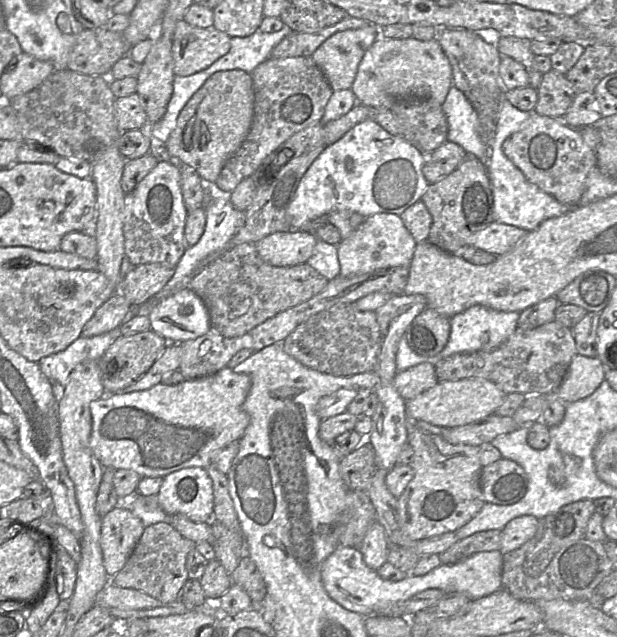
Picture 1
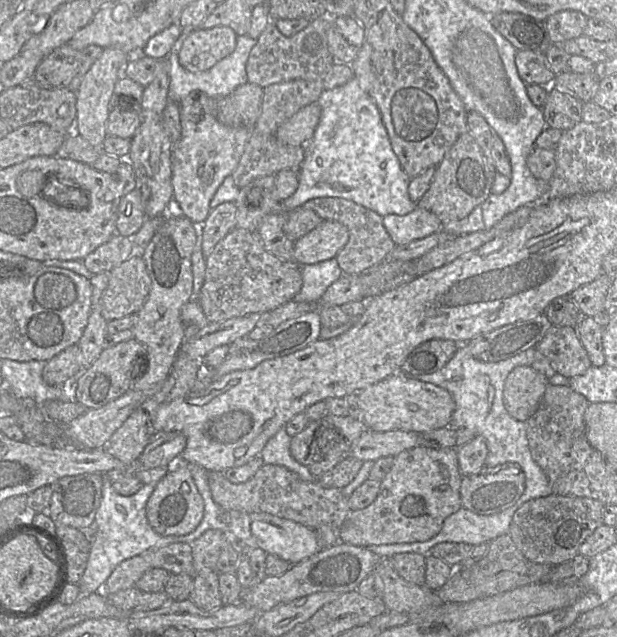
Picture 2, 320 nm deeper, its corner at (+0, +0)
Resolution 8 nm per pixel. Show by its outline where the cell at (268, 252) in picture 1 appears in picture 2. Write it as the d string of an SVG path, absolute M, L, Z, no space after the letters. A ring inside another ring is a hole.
M323 220L316 228L294 242L294 260L297 264L310 265L336 257L338 252L347 244L348 229L341 223Z

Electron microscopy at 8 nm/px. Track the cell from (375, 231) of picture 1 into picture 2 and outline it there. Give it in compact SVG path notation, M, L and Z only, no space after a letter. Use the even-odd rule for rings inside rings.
M417 207L406 215L389 214L383 224L395 245L404 245L441 230L442 223L432 212Z

